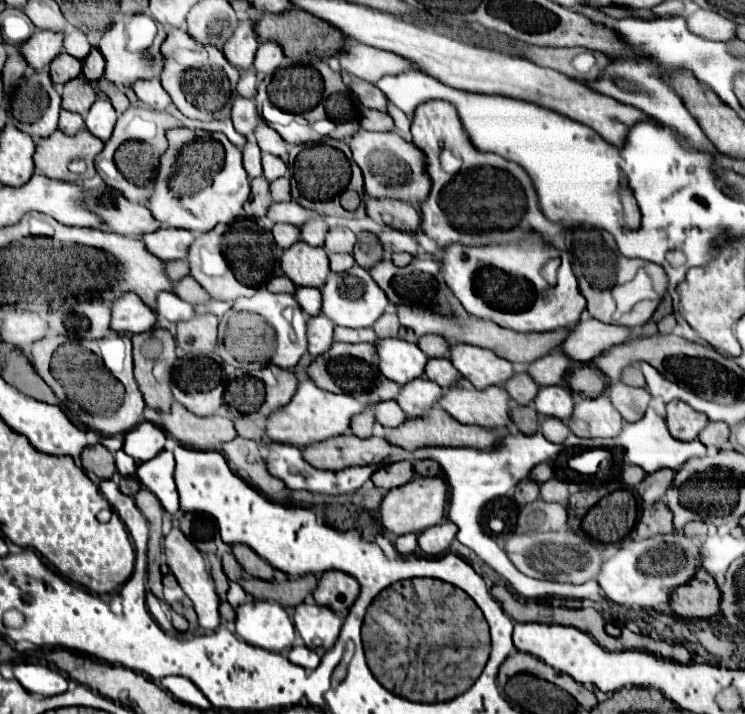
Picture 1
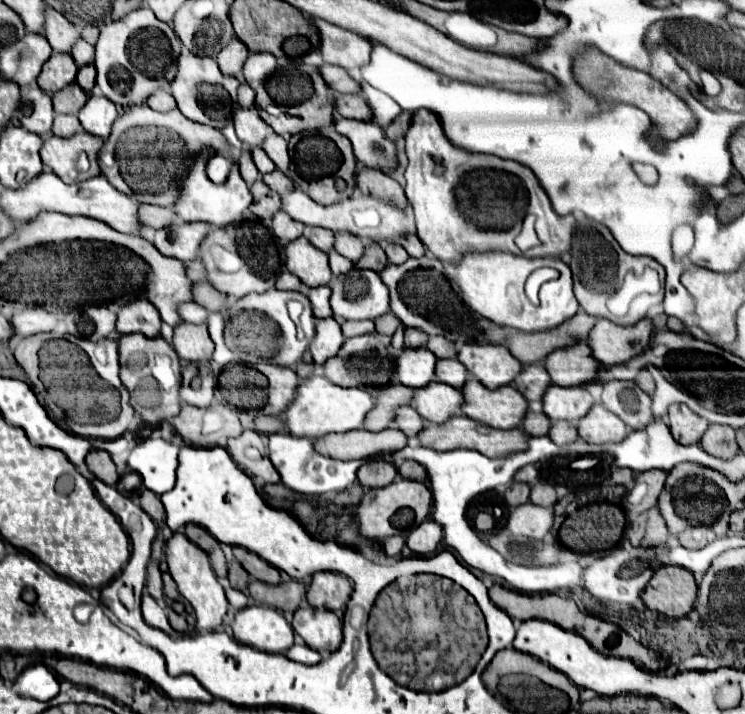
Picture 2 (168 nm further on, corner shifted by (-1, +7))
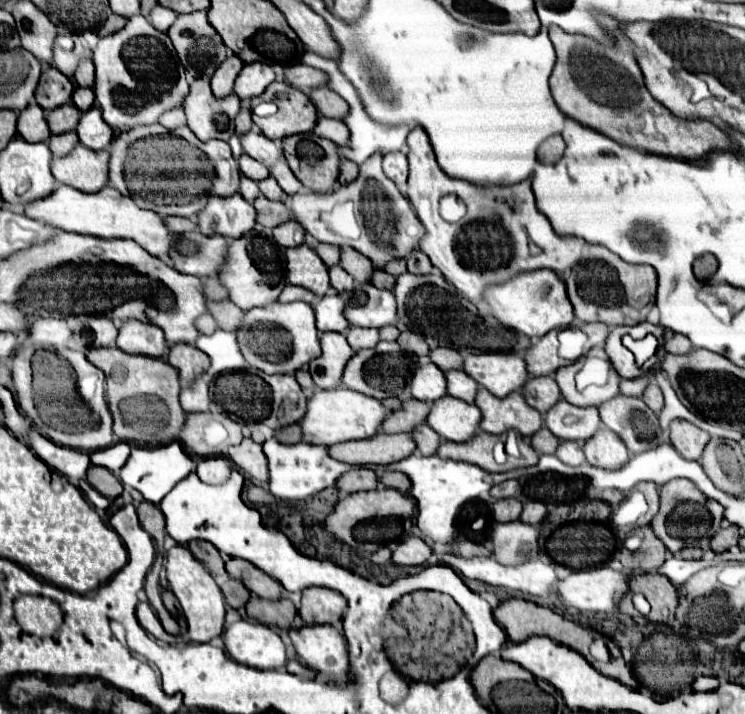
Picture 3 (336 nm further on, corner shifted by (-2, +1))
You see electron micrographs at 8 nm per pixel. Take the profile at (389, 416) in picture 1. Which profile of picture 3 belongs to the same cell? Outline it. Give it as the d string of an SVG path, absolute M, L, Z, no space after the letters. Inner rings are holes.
M423 422L423 426L417 426L417 428L411 432L411 436L413 436L415 444L417 444L417 450L419 450L423 456L435 454L437 446L439 446L439 442L441 442L441 436L439 436L435 430L431 430L425 422Z

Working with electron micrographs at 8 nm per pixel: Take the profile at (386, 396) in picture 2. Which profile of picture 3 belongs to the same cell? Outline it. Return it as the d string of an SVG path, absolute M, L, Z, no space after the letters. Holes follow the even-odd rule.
M405 400L401 402L401 408L391 412L391 416L383 422L383 432L385 434L395 434L395 432L411 432L413 426L425 422L429 414L429 404L419 402L419 400Z

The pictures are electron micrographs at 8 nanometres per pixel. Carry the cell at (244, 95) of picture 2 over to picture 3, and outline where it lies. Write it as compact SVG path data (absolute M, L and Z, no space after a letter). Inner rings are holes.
M243 106L241 108L241 112L239 112L239 116L237 116L237 120L235 120L235 132L237 134L245 134L247 130L251 130L253 128L253 120L251 120L251 110L247 108L247 106Z

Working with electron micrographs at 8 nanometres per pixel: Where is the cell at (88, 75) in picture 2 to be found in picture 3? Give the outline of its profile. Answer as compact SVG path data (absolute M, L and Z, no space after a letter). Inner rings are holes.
M77 86L77 88L75 88L75 92L73 92L73 104L75 104L81 112L89 110L89 108L93 106L93 102L95 102L95 94L93 94L91 88L85 88L85 86Z

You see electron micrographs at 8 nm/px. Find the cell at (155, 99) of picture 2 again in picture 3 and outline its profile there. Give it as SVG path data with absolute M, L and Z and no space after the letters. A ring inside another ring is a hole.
M173 108L169 112L165 112L161 118L159 118L159 124L165 126L167 130L175 130L177 126L183 126L185 124L185 114L181 108Z

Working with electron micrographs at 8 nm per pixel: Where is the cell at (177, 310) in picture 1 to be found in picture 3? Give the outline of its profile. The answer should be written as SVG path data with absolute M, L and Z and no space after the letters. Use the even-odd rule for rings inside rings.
M203 314L195 320L195 328L201 332L201 334L213 334L217 330L217 324L213 320L211 314Z

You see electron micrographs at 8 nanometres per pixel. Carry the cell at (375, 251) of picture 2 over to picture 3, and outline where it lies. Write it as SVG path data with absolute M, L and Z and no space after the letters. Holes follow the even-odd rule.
M373 270L373 276L371 276L371 282L377 286L377 288L385 288L385 290L393 290L395 286L395 276L387 274L385 270Z

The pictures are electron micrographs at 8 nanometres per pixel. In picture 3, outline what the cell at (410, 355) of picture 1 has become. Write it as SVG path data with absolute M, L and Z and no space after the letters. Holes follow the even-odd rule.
M433 362L421 364L413 372L409 388L411 388L413 398L423 400L423 402L433 402L433 400L447 394L447 390L445 390L445 374Z

